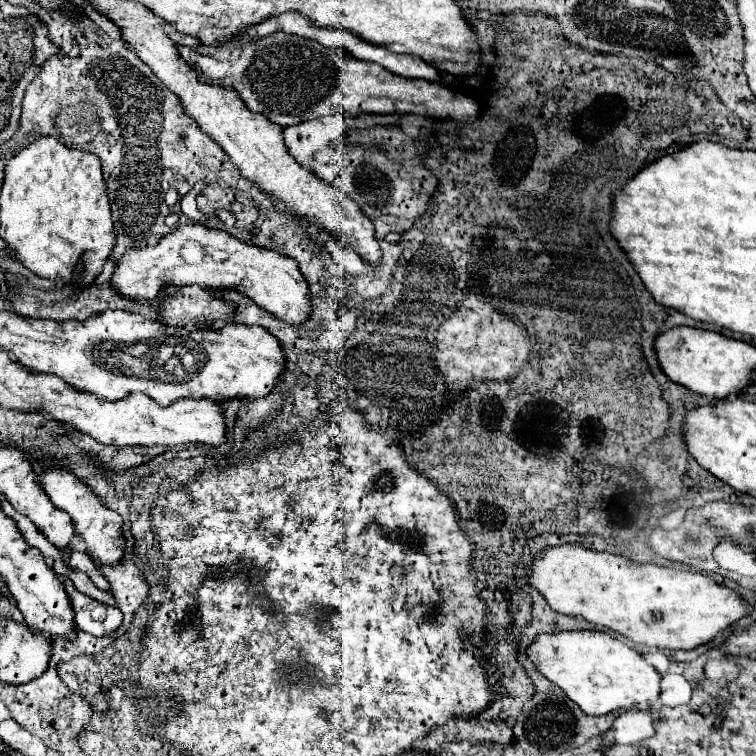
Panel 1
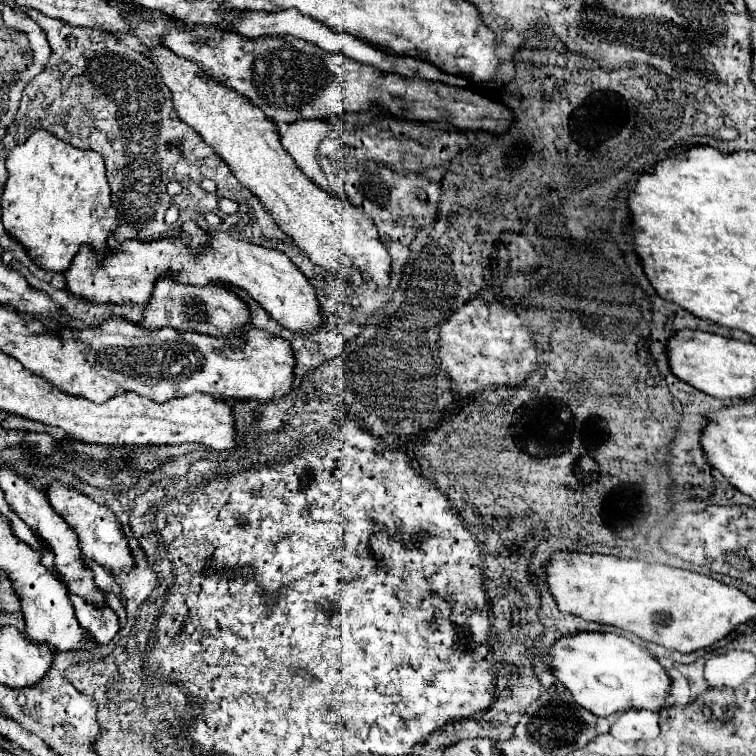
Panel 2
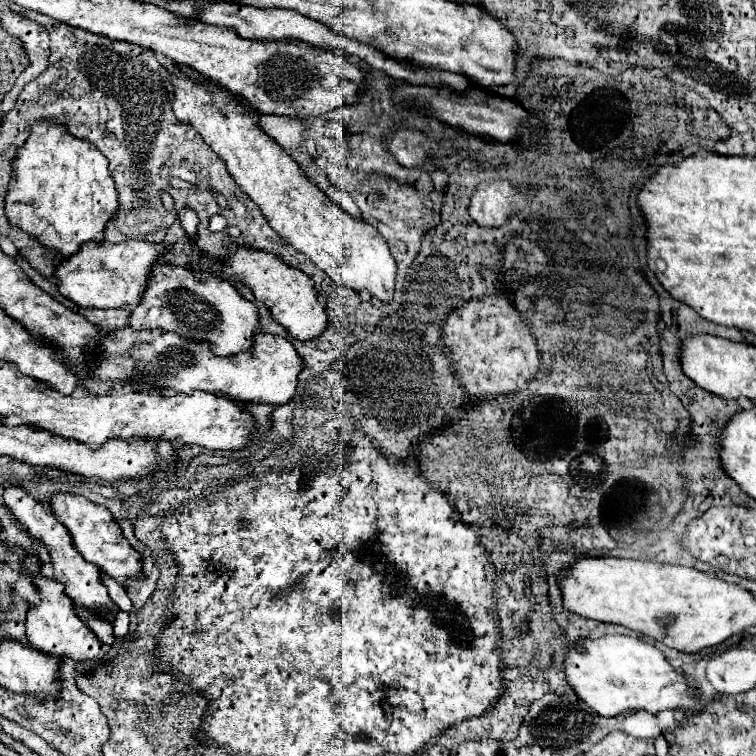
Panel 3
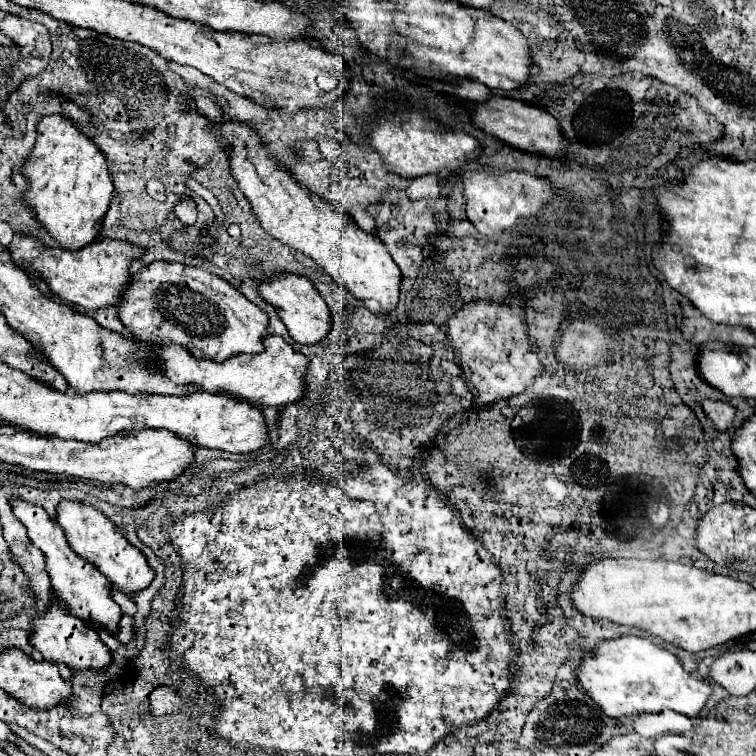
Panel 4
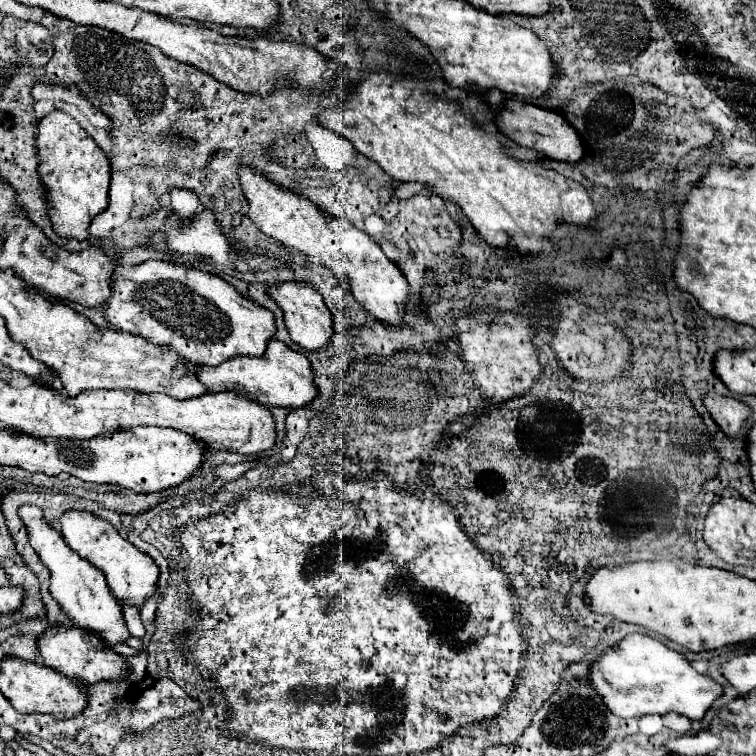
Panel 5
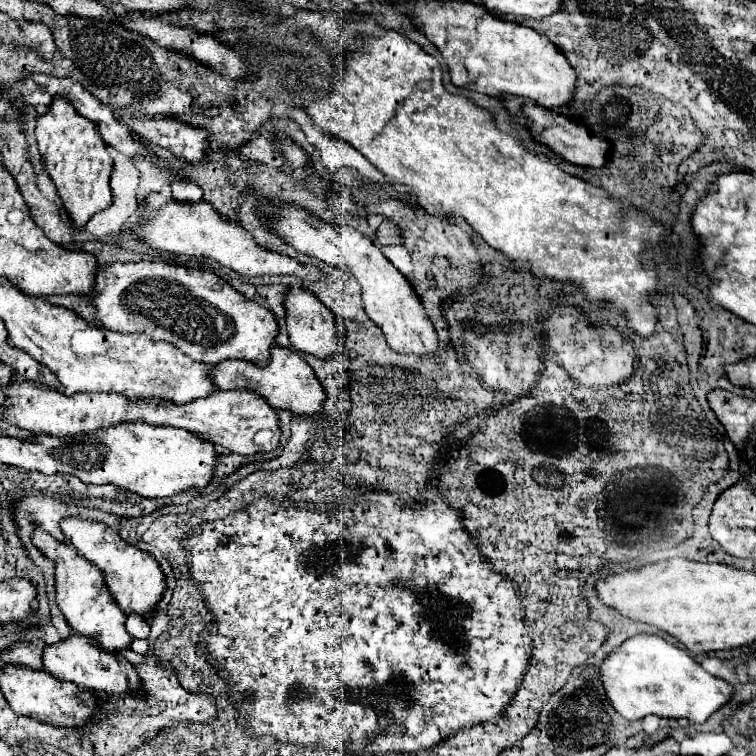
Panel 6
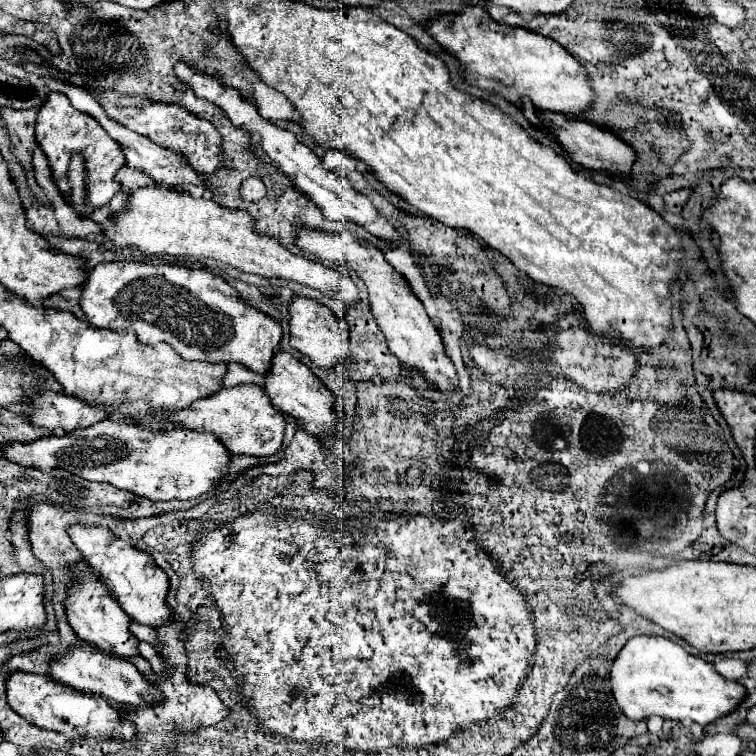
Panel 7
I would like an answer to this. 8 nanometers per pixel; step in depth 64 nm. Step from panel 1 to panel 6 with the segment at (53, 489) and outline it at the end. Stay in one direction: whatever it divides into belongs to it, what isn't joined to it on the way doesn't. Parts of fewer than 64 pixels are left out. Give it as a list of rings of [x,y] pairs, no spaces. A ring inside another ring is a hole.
[[[64,518],[60,522],[60,528],[68,544],[72,544],[80,556],[84,556],[88,562],[92,562],[104,572],[104,580],[110,594],[126,614],[136,612],[140,616],[150,616],[154,612],[162,592],[166,590],[166,578],[154,556],[128,544],[120,538],[116,530],[102,522],[92,522],[86,518]]]

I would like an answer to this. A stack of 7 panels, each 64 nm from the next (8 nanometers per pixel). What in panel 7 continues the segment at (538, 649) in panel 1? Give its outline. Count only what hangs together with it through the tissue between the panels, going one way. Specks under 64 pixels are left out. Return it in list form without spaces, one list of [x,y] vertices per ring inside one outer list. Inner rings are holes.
[[[634,636],[630,638],[624,648],[616,654],[616,660],[610,668],[610,684],[612,694],[618,704],[618,708],[630,718],[630,720],[646,720],[648,716],[656,714],[668,720],[692,720],[702,726],[712,724],[714,720],[730,714],[746,696],[746,690],[742,684],[722,678],[712,664],[704,662],[702,658],[688,654],[682,646],[670,642],[662,636]]]

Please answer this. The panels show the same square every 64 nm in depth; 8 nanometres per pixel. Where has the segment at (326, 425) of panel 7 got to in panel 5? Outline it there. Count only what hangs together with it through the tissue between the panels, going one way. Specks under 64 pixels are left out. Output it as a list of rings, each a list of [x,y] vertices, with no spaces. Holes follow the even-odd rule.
[[[272,338],[268,342],[268,348],[266,348],[266,354],[256,358],[256,356],[236,356],[234,360],[226,360],[222,362],[220,366],[198,366],[198,372],[196,372],[198,380],[204,384],[204,388],[208,392],[236,392],[240,396],[246,396],[250,400],[256,400],[258,404],[266,406],[266,408],[274,408],[274,406],[280,406],[280,408],[302,408],[306,404],[310,404],[314,398],[316,398],[316,388],[314,388],[314,380],[312,380],[312,368],[310,368],[310,362],[304,354],[300,352],[294,352],[290,346],[286,346],[284,342]]]

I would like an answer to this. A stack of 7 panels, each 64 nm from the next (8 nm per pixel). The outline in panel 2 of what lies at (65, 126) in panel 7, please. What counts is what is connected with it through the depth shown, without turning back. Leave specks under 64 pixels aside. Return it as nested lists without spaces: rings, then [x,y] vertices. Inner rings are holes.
[[[36,130],[24,144],[16,146],[6,160],[8,180],[2,194],[2,224],[6,232],[16,238],[42,270],[66,272],[80,246],[92,246],[98,260],[108,250],[108,238],[116,230],[116,210],[112,208],[110,186],[106,180],[104,158],[92,150],[72,148],[68,142],[56,138],[46,130]]]

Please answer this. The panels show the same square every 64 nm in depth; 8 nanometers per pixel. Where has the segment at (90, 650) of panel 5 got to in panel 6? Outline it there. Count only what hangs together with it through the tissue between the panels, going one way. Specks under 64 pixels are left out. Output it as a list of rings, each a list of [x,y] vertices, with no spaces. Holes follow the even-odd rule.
[[[70,634],[68,638],[60,640],[58,644],[46,644],[44,646],[44,670],[54,674],[58,680],[80,684],[94,692],[104,694],[128,694],[140,690],[140,680],[136,674],[136,668],[118,652],[104,652],[96,644],[96,640],[88,640],[80,634]]]

